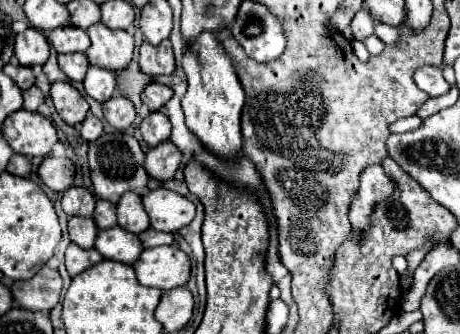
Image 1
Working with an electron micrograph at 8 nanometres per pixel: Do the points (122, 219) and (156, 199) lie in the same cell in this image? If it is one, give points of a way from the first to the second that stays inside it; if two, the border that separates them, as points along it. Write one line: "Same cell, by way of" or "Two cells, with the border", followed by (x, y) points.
Two cells, with the border (141, 195), (145, 212), (147, 212), (150, 218), (150, 227)

